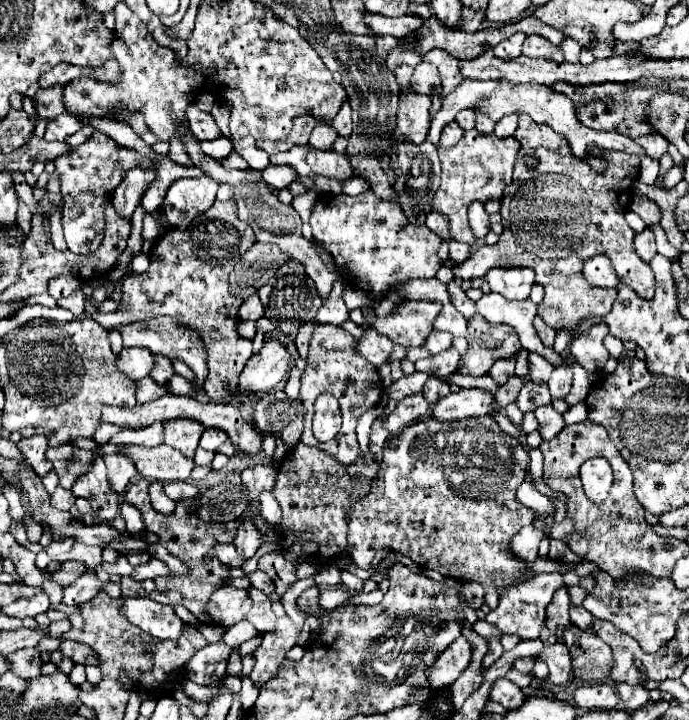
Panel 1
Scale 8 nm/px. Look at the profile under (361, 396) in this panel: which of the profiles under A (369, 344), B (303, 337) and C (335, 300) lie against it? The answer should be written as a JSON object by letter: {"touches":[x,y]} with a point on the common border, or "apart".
{"A":{"touches":[363,356]},"B":{"touches":[309,341]},"C":{"touches":[329,324]}}

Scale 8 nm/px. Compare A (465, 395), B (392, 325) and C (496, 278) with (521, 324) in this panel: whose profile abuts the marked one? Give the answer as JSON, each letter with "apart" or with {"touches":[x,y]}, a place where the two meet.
{"A":"apart","B":"apart","C":{"touches":[508,298]}}

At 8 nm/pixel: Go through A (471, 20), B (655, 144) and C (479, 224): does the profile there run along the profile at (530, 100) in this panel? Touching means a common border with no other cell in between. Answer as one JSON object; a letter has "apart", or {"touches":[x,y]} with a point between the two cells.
{"A":"apart","B":{"touches":[640,147]},"C":"apart"}

